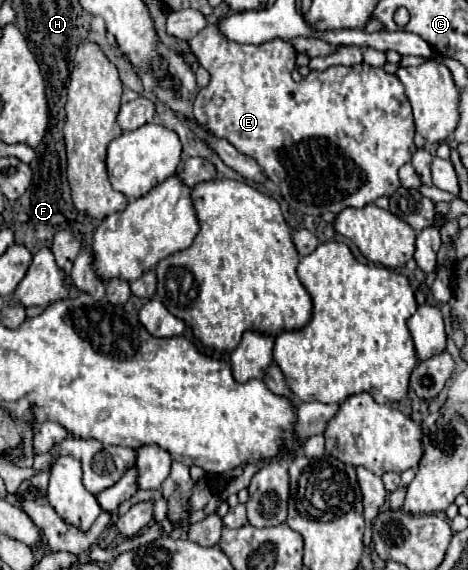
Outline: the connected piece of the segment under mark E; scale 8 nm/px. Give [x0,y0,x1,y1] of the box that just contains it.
[188,25,414,215]

